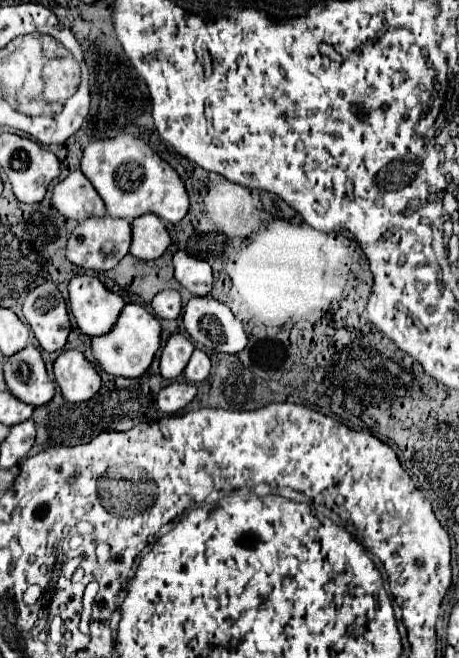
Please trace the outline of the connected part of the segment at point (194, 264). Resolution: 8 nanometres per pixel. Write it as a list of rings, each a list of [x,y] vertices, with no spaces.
[[[177,251],[173,255],[175,265],[175,279],[189,289],[197,297],[205,297],[213,289],[213,273],[207,261],[201,261],[197,257],[191,257],[183,251]]]

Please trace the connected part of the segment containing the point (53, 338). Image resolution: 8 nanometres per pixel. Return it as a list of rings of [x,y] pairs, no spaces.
[[[53,283],[35,287],[23,301],[23,317],[45,351],[61,351],[71,333],[67,305]]]

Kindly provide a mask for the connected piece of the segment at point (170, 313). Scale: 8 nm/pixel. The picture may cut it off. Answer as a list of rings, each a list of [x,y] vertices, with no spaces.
[[[165,289],[153,297],[151,307],[161,319],[177,319],[181,313],[181,297],[173,289]]]

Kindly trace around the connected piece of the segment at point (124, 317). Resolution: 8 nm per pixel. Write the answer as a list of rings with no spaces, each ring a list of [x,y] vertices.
[[[129,303],[121,311],[121,317],[119,317],[113,333],[107,333],[105,337],[93,337],[91,341],[93,341],[93,345],[91,345],[93,355],[97,357],[97,361],[101,363],[101,369],[107,375],[141,377],[149,369],[149,365],[161,345],[161,325],[145,307],[141,307],[137,303]]]

